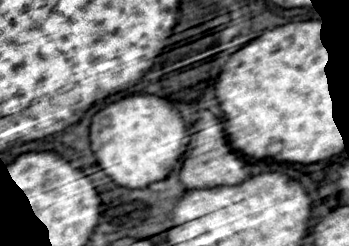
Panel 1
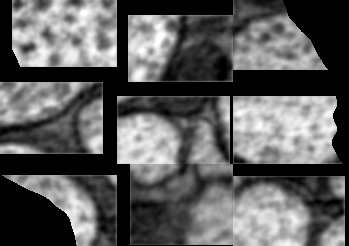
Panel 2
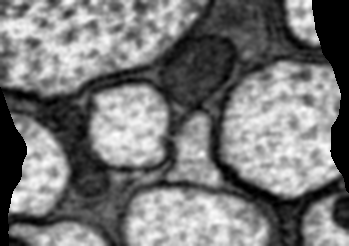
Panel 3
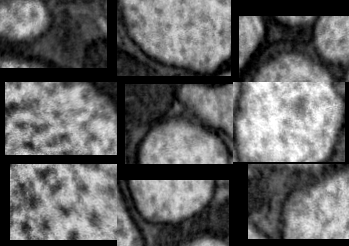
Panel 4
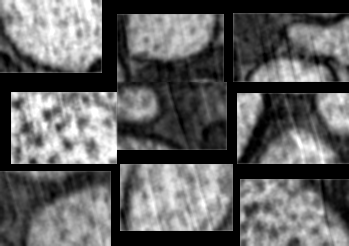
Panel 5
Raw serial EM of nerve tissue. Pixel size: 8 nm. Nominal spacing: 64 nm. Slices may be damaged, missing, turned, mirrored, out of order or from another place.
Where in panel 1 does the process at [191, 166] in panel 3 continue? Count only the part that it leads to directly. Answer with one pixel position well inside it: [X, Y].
[212, 163]

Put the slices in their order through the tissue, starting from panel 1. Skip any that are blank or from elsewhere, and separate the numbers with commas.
1, 2, 4, 5, 3

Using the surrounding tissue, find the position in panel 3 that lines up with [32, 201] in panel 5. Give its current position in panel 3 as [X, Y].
[106, 224]

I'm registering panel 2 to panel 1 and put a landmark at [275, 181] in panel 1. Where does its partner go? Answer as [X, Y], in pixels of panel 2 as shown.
[274, 190]

